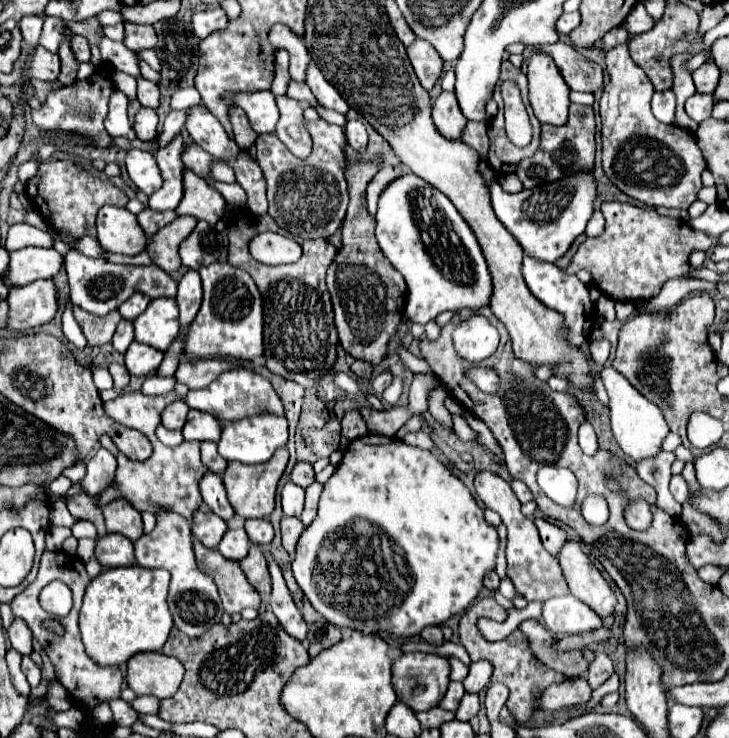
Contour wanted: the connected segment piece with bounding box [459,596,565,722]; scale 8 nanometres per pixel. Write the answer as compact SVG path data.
M485 596L481 600L473 602L465 614L461 616L459 620L459 632L461 632L461 644L465 646L465 650L469 652L471 660L477 662L477 660L489 660L493 664L493 676L491 676L491 682L501 682L509 688L509 700L507 700L507 706L513 714L513 718L517 722L527 722L533 714L533 710L537 710L537 698L541 694L541 690L545 690L547 686L551 684L557 684L557 682L563 682L565 676L561 676L559 672L547 668L543 662L539 662L533 652L531 652L531 646L527 642L527 638L523 636L521 630L515 630L513 634L509 634L505 640L499 640L499 642L489 642L481 636L477 628L477 620L480 617L486 617L493 619L497 622L504 622L507 618L506 609L500 606L491 596Z

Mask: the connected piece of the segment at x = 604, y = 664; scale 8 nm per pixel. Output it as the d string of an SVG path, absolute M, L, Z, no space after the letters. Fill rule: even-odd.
M595 650L595 662L589 664L589 670L587 670L587 682L597 688L599 684L603 684L613 673L614 667L611 659L605 652L599 652Z

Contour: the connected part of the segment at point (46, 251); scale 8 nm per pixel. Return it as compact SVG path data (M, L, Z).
M21 248L9 252L5 278L11 286L25 286L39 278L53 278L63 266L63 256L55 248Z

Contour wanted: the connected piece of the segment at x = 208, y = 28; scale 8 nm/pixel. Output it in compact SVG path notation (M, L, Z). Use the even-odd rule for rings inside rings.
M219 6L203 10L203 12L195 12L191 18L191 26L197 38L205 38L207 34L215 30L223 30L227 26L227 14Z

